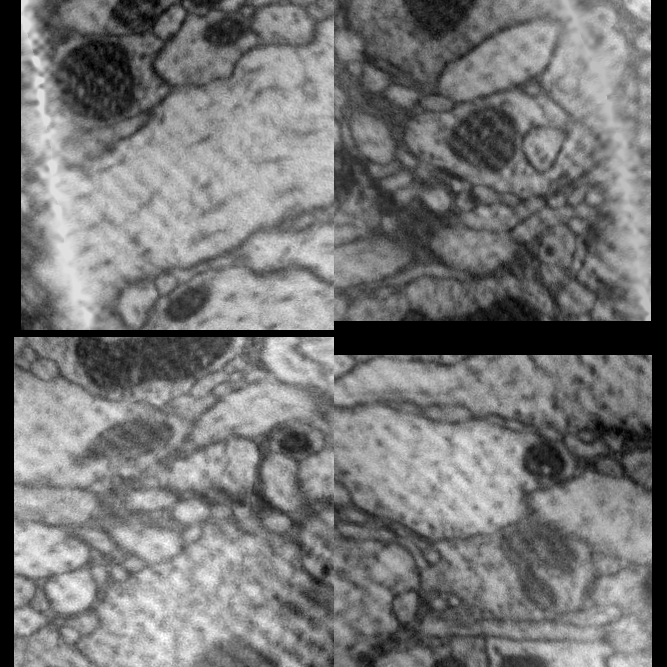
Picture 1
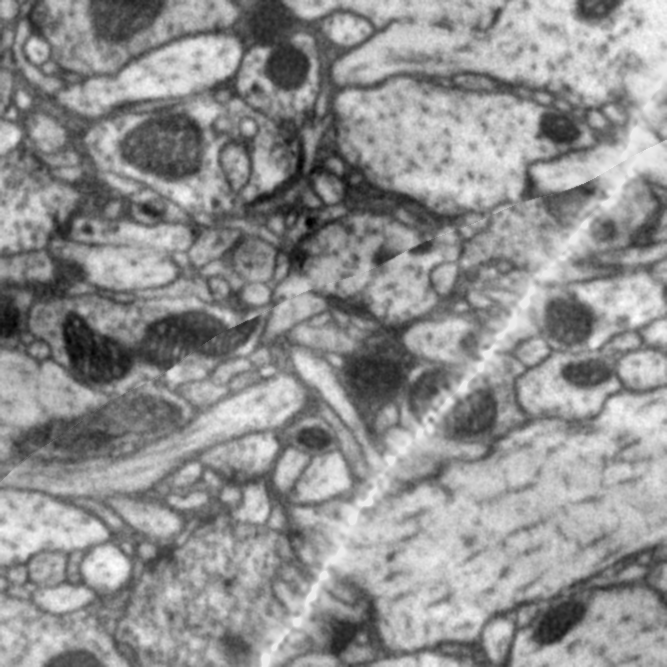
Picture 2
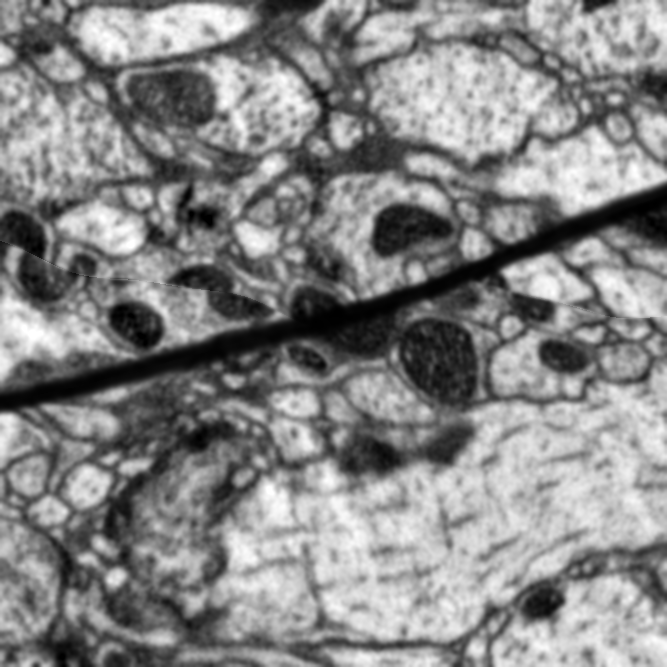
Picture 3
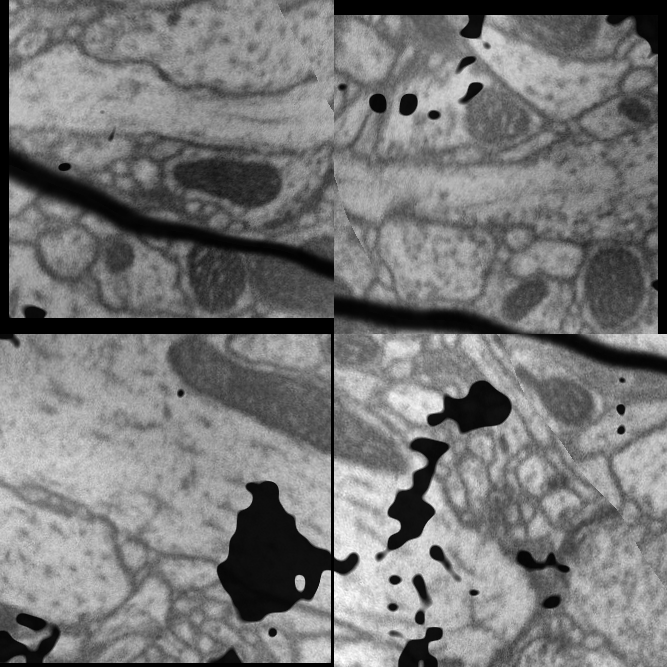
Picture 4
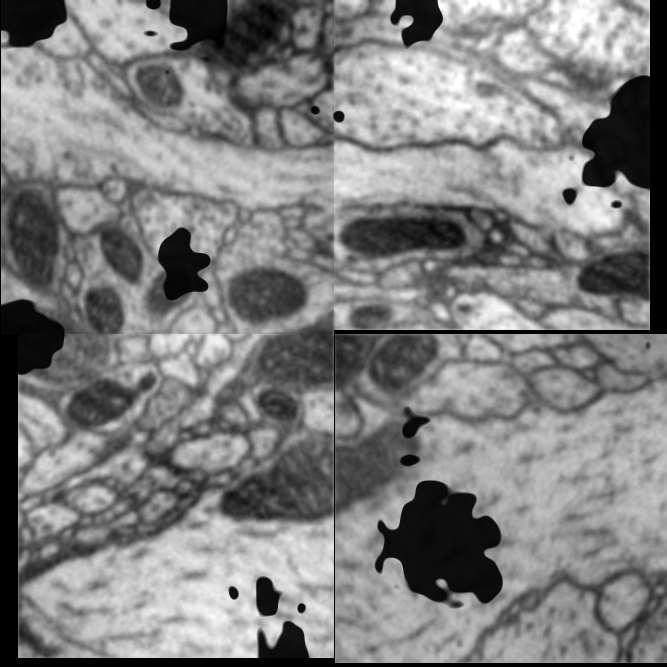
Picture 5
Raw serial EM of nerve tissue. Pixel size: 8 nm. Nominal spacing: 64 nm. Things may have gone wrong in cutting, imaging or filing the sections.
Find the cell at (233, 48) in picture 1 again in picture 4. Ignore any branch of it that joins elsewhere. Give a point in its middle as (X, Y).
(127, 273)

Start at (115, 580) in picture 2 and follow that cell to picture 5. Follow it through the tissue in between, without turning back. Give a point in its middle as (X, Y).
(93, 499)

